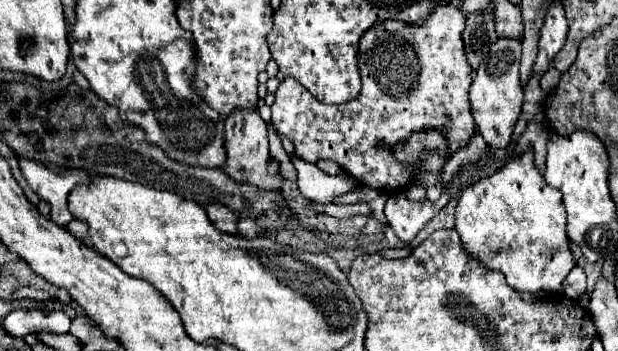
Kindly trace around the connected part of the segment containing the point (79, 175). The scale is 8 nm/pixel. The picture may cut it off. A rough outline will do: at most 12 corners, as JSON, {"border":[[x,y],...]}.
{"border":[[20,160],[30,188],[50,204],[50,218],[66,226],[68,196],[90,184],[84,170],[52,172]]}

